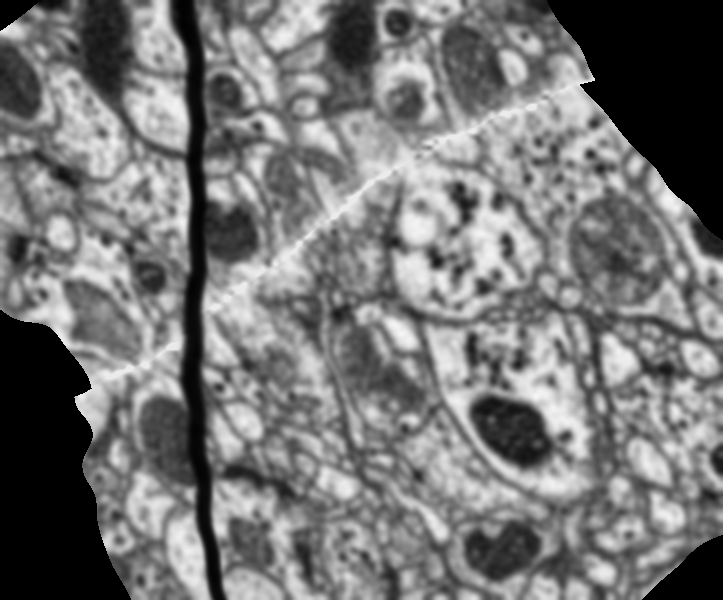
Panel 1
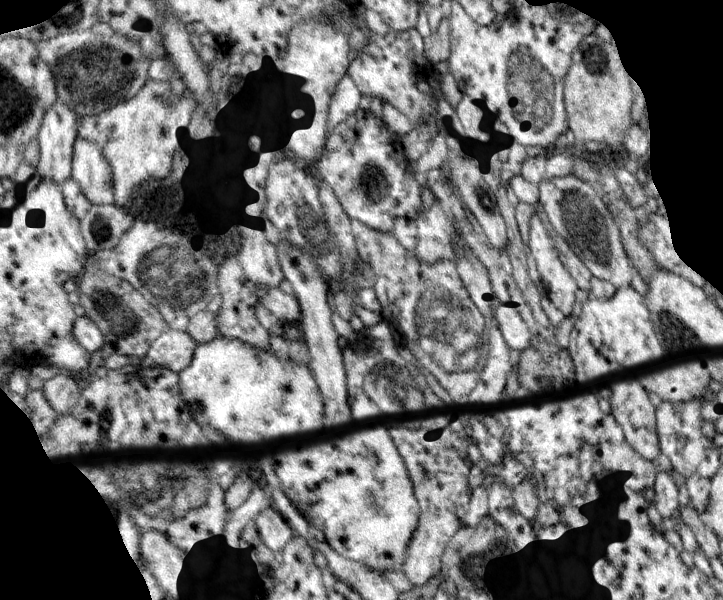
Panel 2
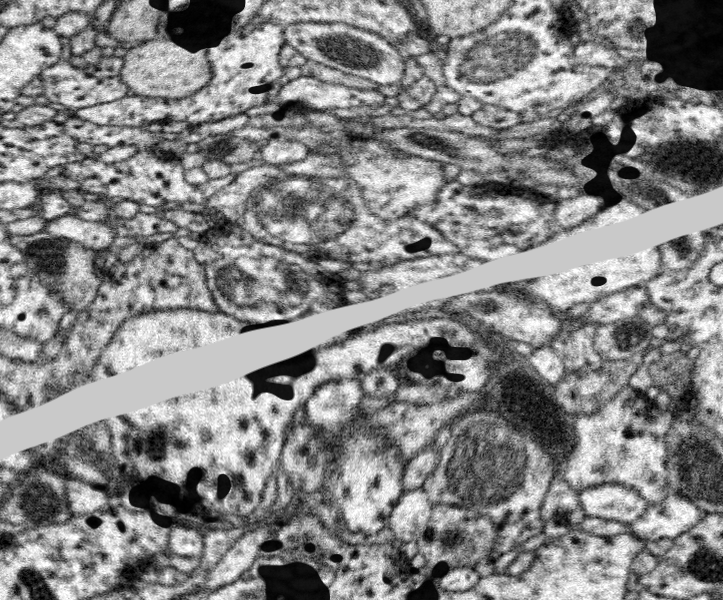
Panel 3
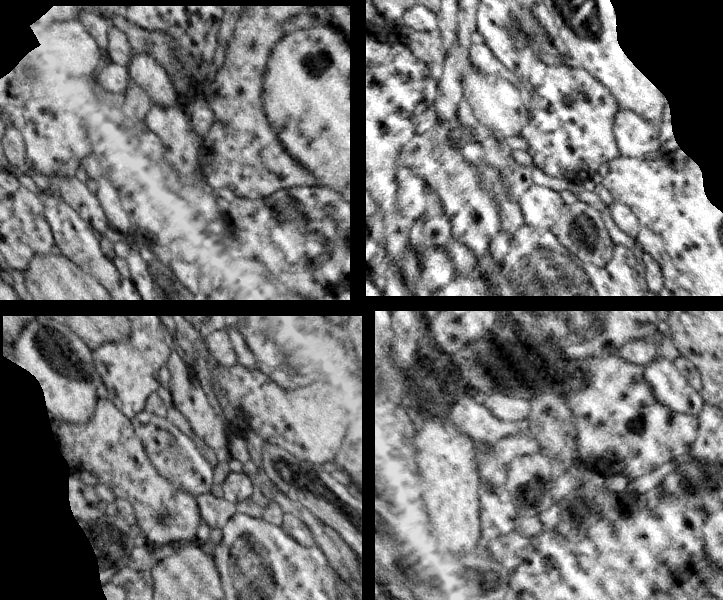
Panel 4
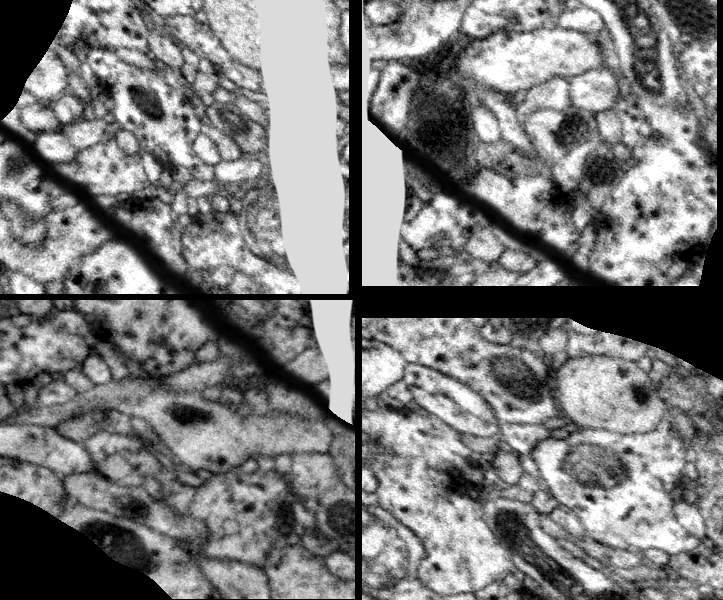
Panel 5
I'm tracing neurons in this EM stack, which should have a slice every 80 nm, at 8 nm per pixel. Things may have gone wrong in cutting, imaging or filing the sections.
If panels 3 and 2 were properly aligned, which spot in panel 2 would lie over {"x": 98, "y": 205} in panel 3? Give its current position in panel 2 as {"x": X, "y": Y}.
{"x": 532, "y": 501}

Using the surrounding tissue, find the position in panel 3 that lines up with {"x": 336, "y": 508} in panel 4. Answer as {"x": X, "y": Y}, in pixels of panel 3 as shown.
{"x": 494, "y": 161}

